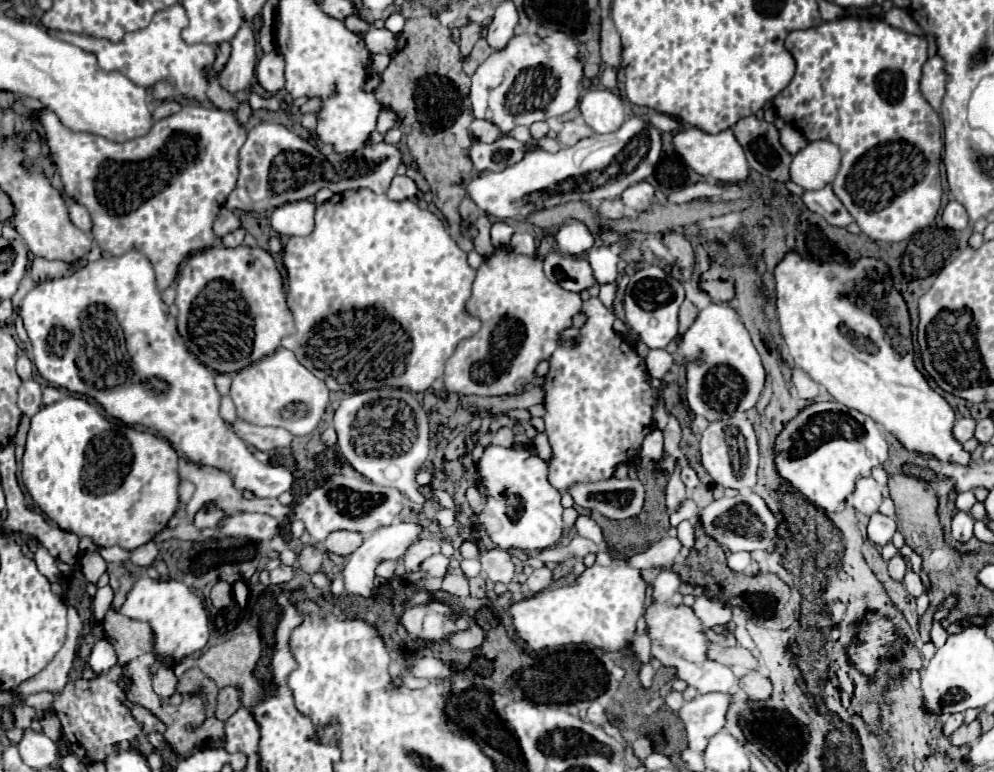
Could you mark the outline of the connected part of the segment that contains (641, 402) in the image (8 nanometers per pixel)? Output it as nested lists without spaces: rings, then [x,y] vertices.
[[[598,298],[584,302],[582,310],[588,320],[582,328],[580,338],[572,346],[560,346],[550,358],[550,372],[544,382],[546,390],[546,436],[550,440],[554,460],[550,462],[548,480],[558,492],[566,492],[576,482],[598,482],[608,480],[620,462],[636,458],[642,440],[654,430],[652,410],[656,406],[656,392],[648,384],[648,372],[642,366],[640,356],[628,344],[626,338],[612,330],[616,316],[604,308]]]

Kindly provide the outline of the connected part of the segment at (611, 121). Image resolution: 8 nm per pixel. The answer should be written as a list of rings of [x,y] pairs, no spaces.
[[[610,90],[586,92],[586,96],[580,102],[580,112],[586,124],[598,134],[616,132],[626,118],[626,108],[622,100]]]

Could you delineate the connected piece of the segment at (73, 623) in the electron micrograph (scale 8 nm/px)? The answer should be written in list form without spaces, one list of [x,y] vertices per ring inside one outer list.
[[[68,606],[68,634],[66,634],[66,642],[64,642],[62,650],[38,676],[20,684],[16,688],[16,692],[22,696],[30,696],[30,694],[38,694],[38,692],[60,694],[60,690],[64,690],[64,686],[68,684],[68,676],[70,676],[70,668],[72,668],[72,662],[74,662],[74,656],[78,650],[80,634],[82,634],[82,620],[80,620],[76,608]]]

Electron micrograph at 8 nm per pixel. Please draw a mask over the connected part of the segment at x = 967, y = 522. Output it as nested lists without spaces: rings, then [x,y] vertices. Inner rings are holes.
[[[958,512],[952,518],[952,536],[958,542],[968,542],[974,536],[972,534],[972,528],[974,528],[974,520],[966,512]]]

